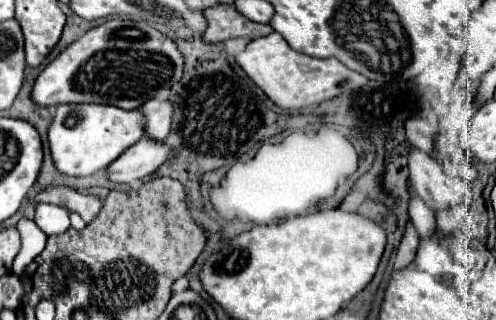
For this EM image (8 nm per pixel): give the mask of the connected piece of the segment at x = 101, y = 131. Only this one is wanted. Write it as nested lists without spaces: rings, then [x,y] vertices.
[[[61,104],[49,126],[49,150],[57,172],[65,176],[91,176],[111,164],[143,136],[139,110],[121,110],[105,104]]]

